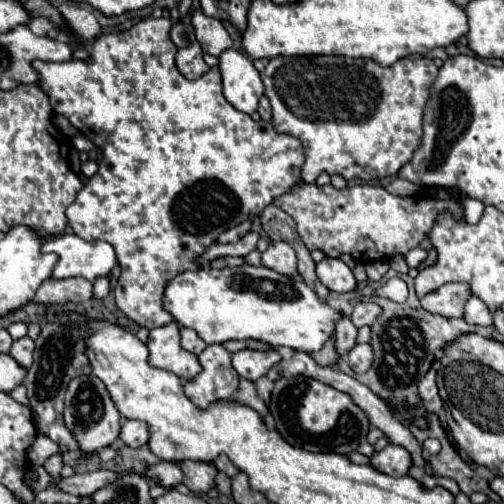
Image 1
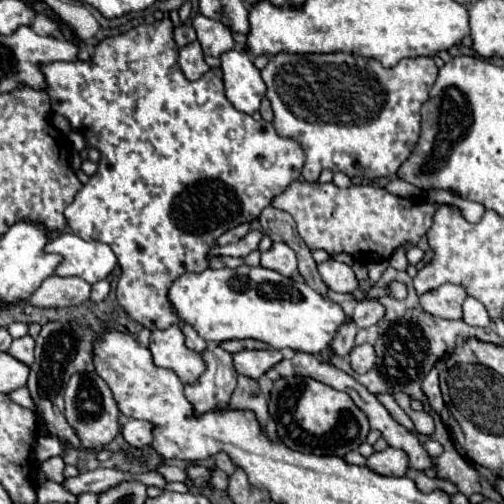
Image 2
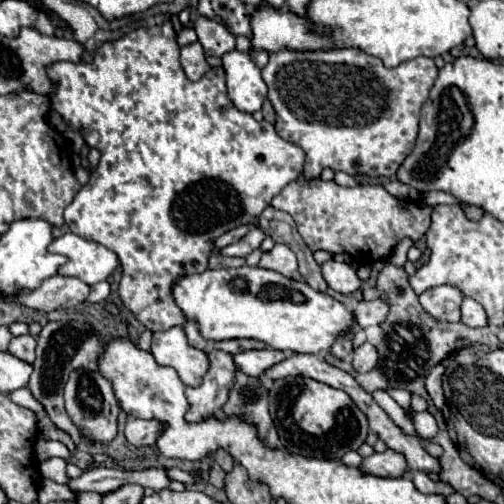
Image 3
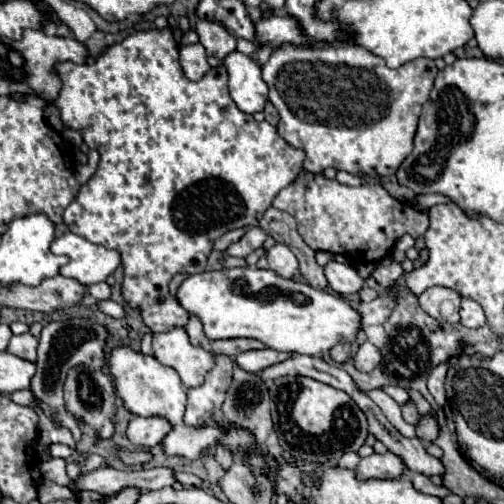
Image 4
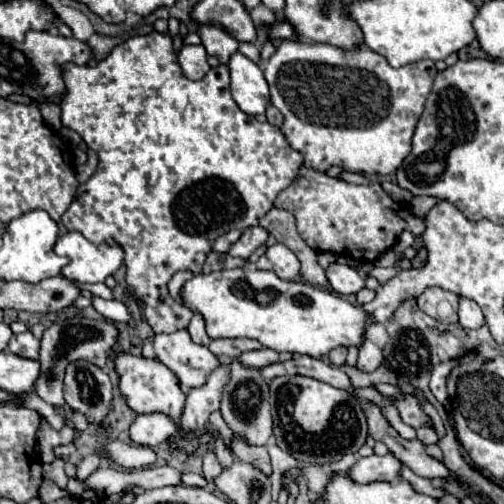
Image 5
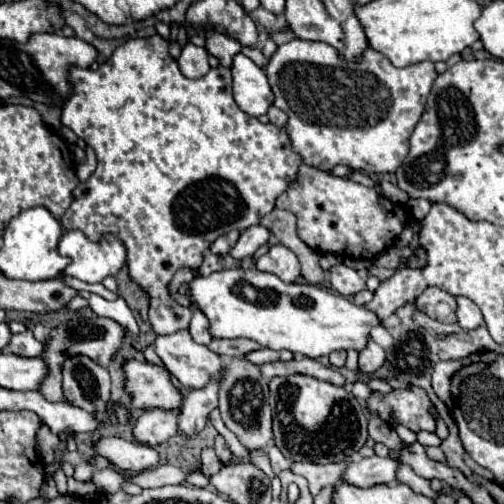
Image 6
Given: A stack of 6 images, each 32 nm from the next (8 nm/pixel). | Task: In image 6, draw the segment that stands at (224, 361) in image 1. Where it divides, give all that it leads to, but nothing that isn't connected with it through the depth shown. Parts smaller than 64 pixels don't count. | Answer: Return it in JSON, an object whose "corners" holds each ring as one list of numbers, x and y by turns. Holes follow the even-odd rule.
{"corners":[[212,380,202,390,190,390,178,420,178,430,184,436,194,436,204,430,210,410,218,406,218,380]]}

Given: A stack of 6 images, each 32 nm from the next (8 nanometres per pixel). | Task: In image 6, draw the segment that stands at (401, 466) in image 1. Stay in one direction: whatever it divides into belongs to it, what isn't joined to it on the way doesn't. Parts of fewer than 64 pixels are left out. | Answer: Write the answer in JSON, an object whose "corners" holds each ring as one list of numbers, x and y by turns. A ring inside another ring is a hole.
{"corners":[[354,456,352,462,342,472,342,480,350,486,370,488,376,484,394,484,396,482,396,462,392,458,362,458]]}

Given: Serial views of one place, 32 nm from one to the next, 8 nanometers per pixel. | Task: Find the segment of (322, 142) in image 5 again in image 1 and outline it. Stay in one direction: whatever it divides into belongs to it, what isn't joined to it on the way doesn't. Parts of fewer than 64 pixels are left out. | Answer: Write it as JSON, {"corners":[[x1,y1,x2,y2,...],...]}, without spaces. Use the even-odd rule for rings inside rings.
{"corners":[[276,56,264,68,262,82,266,86,264,94,272,104,272,126,276,132,290,134,302,142,306,154,302,180,314,184,324,170,328,174,342,174,346,180,396,176,412,158,416,144,420,144,422,108,436,74,438,68,430,58,402,58,394,66,382,68,374,60,348,56]]}

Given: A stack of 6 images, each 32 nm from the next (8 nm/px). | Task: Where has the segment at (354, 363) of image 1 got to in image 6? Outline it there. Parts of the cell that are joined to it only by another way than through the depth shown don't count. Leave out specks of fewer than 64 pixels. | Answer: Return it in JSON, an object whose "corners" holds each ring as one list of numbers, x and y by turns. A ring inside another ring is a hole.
{"corners":[[370,340,368,348,360,352,360,370,364,374,374,374,378,368,382,368,384,362,386,362,386,352,376,342]]}

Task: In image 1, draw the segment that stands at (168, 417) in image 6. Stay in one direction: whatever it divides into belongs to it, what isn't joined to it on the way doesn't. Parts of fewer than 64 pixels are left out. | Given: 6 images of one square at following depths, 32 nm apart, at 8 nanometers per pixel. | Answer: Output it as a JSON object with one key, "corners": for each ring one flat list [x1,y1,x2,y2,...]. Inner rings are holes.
{"corners":[[124,420,120,440,130,448,140,448,140,446,148,444,148,440,150,440,148,424,142,420]]}

